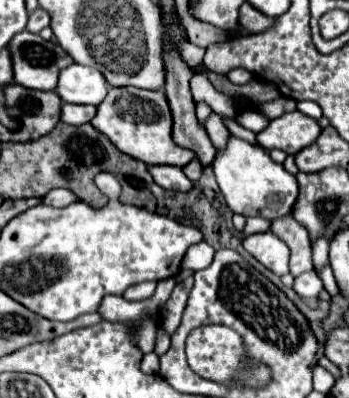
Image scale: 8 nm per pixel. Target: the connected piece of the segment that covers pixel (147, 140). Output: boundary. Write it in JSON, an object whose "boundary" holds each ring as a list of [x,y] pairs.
{"boundary":[[[109,88],[103,104],[97,106],[97,116],[91,126],[103,132],[123,154],[141,160],[145,164],[171,164],[183,168],[195,154],[177,146],[171,140],[171,110],[161,90],[139,90],[139,88]]]}

